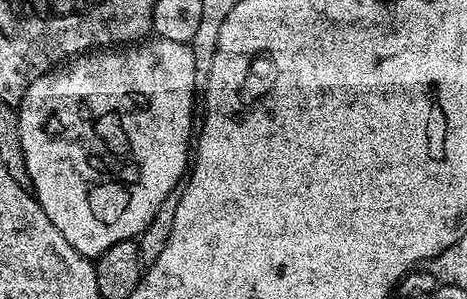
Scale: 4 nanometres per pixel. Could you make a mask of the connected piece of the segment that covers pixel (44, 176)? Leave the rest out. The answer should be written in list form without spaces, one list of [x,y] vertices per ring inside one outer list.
[[[154,37],[152,41],[141,44],[146,46],[138,45],[134,54],[129,48],[101,48],[96,52],[85,52],[74,57],[64,68],[54,68],[43,77],[36,78],[27,88],[17,110],[19,140],[23,148],[23,160],[31,193],[43,208],[43,212],[47,212],[47,220],[51,220],[51,224],[55,224],[55,228],[63,232],[63,240],[67,240],[71,248],[80,252],[82,258],[95,260],[104,250],[111,248],[111,244],[119,244],[128,238],[136,239],[137,235],[145,231],[147,224],[151,224],[155,212],[159,212],[159,204],[163,204],[163,200],[167,200],[167,196],[182,185],[191,166],[191,139],[195,134],[193,93],[196,90],[198,93],[199,90],[199,84],[195,80],[193,48],[184,42],[172,42],[159,37]]]

